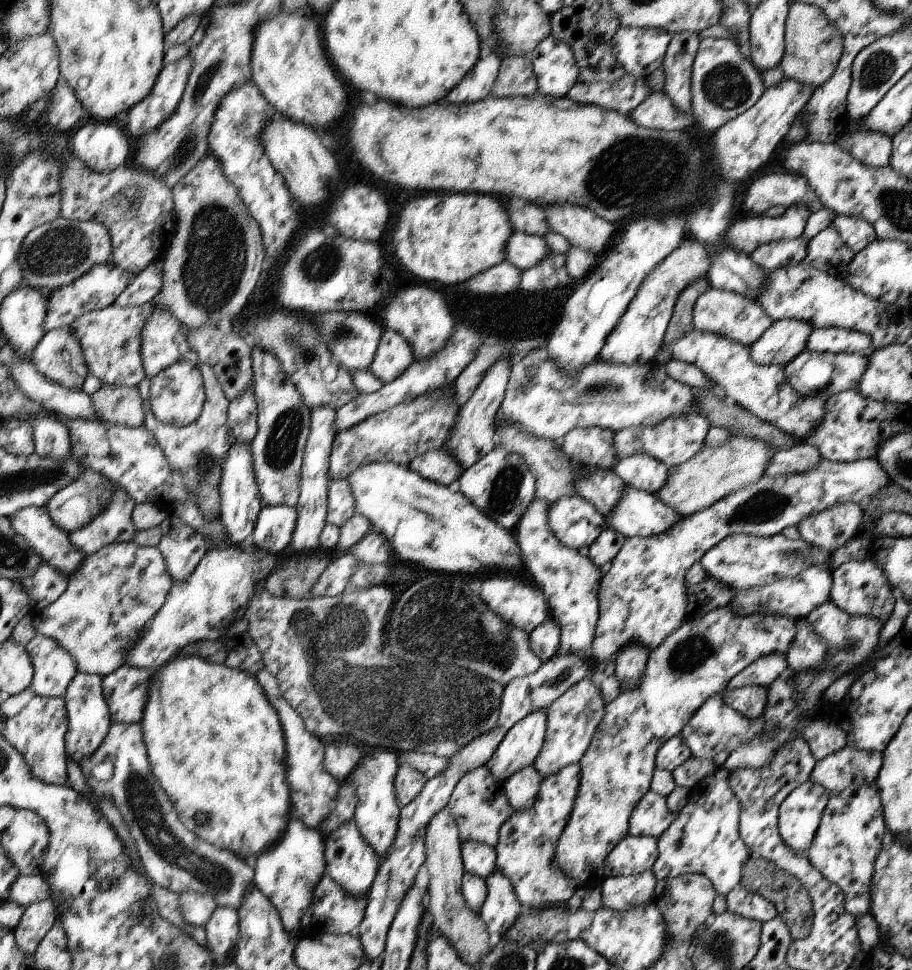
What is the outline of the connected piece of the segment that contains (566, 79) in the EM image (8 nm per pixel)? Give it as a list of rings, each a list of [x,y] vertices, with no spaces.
[[[552,35],[534,48],[530,58],[540,95],[566,97],[570,88],[579,80],[579,66],[572,47]]]

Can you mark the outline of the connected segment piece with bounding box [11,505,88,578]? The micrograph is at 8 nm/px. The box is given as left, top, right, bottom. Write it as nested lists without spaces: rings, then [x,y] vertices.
[[[47,505],[41,507],[24,507],[19,510],[19,514],[11,518],[11,523],[17,533],[20,533],[31,545],[31,549],[39,555],[41,563],[57,570],[61,575],[70,578],[85,562],[88,554],[80,550],[73,542],[70,534],[62,530],[51,518]]]

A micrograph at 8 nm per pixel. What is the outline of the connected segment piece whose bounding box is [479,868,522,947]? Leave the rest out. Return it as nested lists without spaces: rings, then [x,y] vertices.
[[[498,868],[486,878],[487,895],[479,910],[486,923],[489,943],[496,947],[503,940],[503,932],[512,926],[521,909],[521,902],[514,892],[510,879]]]

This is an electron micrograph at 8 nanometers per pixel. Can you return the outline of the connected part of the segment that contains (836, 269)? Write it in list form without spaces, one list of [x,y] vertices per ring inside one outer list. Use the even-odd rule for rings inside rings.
[[[830,226],[812,235],[805,262],[829,275],[845,280],[848,263],[854,255],[855,252],[842,242],[837,228]]]

